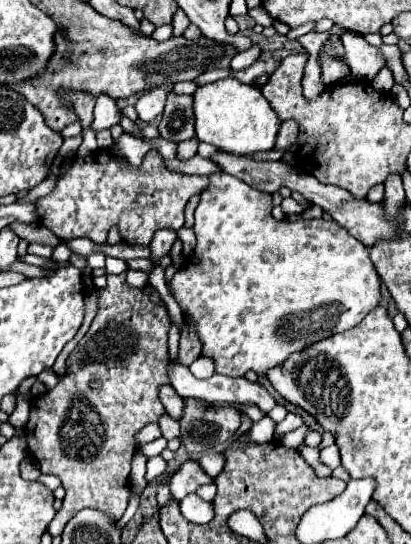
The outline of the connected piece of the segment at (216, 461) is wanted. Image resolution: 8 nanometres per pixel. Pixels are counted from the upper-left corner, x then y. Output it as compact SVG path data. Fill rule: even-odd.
M218 452L218 454L202 454L202 456L196 456L192 458L194 462L198 462L198 466L210 476L210 478L216 478L222 468L224 468L224 462L226 462L226 456L224 452Z

